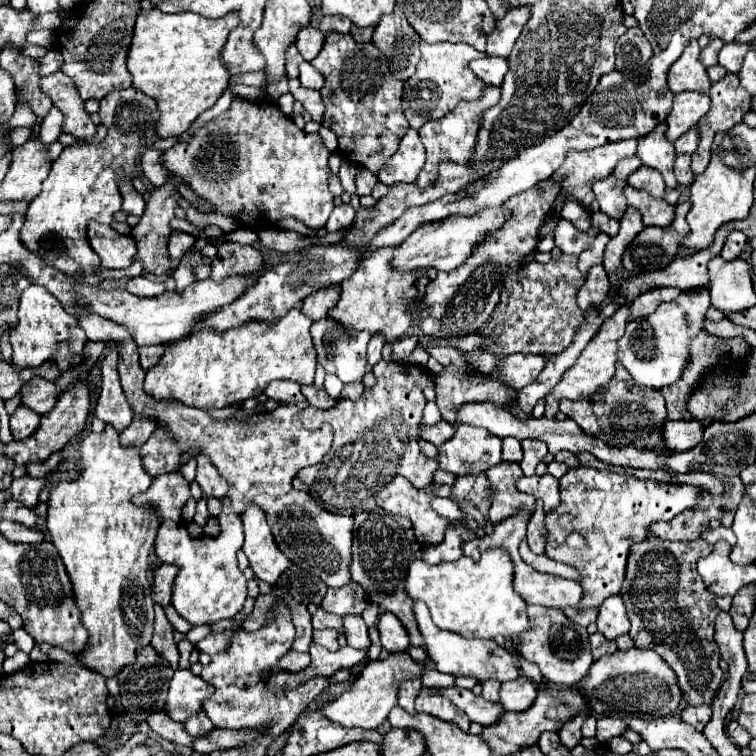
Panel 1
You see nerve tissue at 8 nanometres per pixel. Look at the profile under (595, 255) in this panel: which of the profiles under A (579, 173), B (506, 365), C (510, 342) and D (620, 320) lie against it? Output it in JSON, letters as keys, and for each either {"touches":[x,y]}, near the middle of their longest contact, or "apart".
{"A":"apart","B":"apart","C":{"touches":[578,268]},"D":"apart"}

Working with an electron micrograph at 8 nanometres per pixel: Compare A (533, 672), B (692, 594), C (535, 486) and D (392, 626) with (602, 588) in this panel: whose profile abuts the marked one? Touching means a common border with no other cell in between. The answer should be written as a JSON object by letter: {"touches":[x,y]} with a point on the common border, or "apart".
{"A":"apart","B":{"touches":[626,560]},"C":{"touches":[559,499]},"D":"apart"}

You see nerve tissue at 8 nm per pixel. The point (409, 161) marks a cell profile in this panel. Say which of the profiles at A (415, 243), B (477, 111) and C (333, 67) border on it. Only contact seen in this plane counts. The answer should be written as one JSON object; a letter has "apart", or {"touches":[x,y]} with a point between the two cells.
{"A":"apart","B":{"touches":[424,153]},"C":{"touches":[394,151]}}

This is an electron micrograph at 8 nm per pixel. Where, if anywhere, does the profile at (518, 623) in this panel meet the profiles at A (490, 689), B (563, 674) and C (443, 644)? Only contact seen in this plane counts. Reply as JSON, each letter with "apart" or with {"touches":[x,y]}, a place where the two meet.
{"A":"apart","B":{"touches":[528,620]},"C":{"touches":[446,630]}}

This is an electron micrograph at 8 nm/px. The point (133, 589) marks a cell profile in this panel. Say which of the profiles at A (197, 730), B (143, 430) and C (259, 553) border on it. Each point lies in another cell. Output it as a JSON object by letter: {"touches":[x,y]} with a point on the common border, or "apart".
{"A":"apart","B":{"touches":[125,445]},"C":"apart"}

